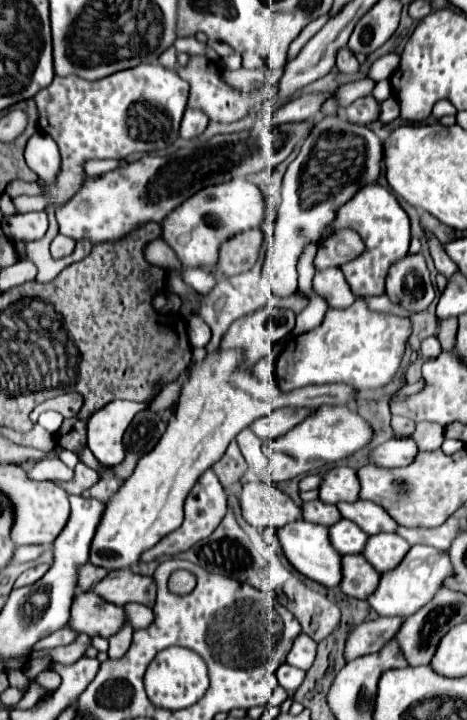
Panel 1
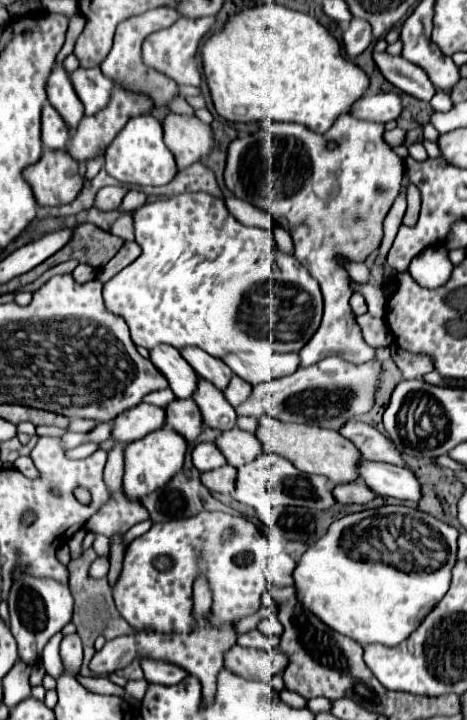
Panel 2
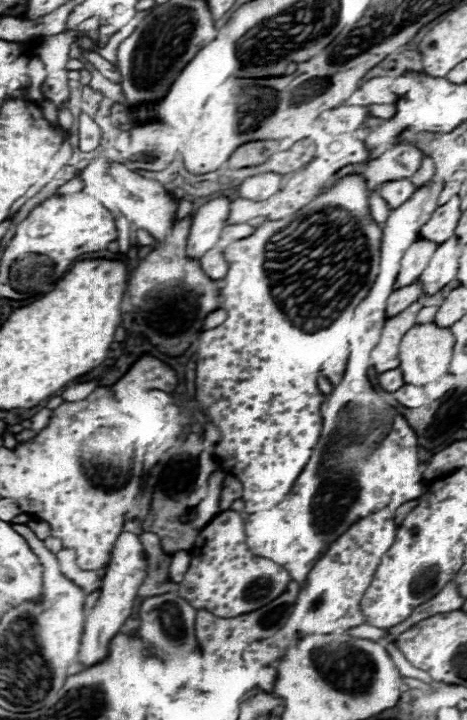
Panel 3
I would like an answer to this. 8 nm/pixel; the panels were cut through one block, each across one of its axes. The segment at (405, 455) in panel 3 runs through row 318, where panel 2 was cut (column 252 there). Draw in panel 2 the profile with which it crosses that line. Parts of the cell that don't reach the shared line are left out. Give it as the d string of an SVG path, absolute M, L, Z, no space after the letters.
M236 352L222 358L234 374L250 382L252 386L294 374L300 366L298 354L280 354L280 352Z

